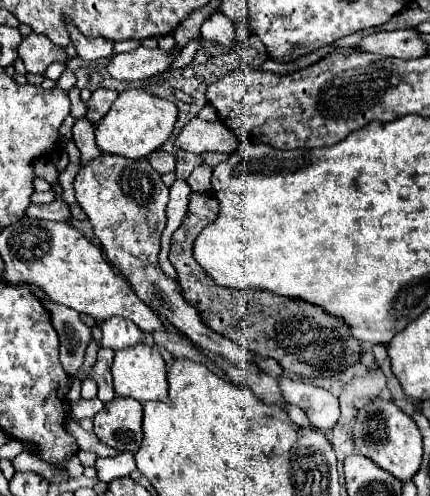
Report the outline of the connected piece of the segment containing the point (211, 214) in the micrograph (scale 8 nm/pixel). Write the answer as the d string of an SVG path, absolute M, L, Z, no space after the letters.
M194 192L188 204L188 216L182 226L172 236L172 266L178 272L178 282L182 288L182 296L188 304L192 304L202 322L218 332L220 336L236 342L242 348L262 356L274 358L284 372L296 374L302 378L324 378L334 376L348 366L360 360L360 342L356 342L348 334L348 326L344 322L326 316L320 306L308 304L304 300L288 300L284 296L264 292L264 290L232 290L222 288L204 274L202 266L192 258L192 248L196 236L216 220L218 202L214 194Z

